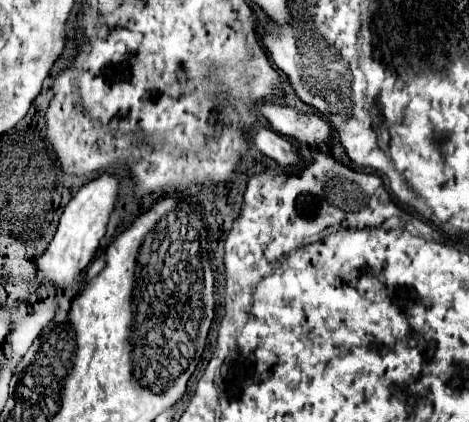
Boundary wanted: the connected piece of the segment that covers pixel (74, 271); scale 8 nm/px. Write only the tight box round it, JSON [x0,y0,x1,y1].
[36,174,120,288]

